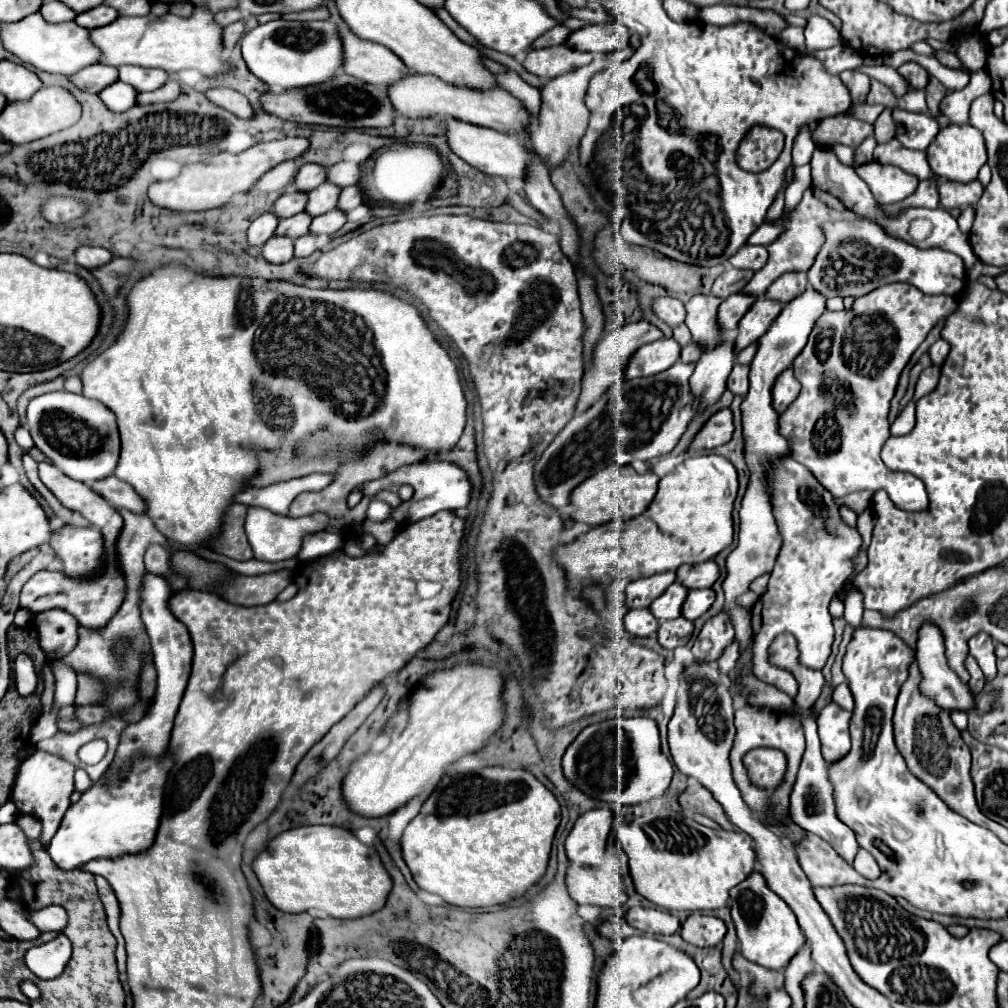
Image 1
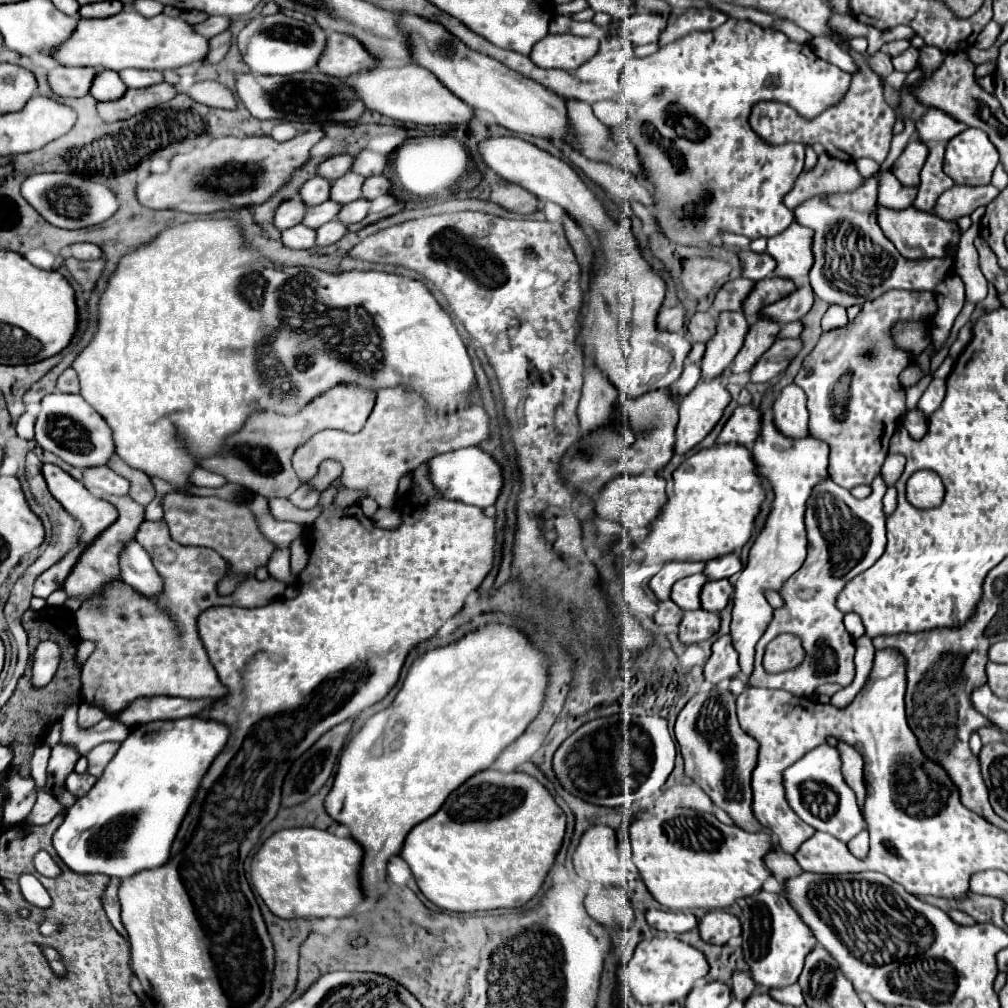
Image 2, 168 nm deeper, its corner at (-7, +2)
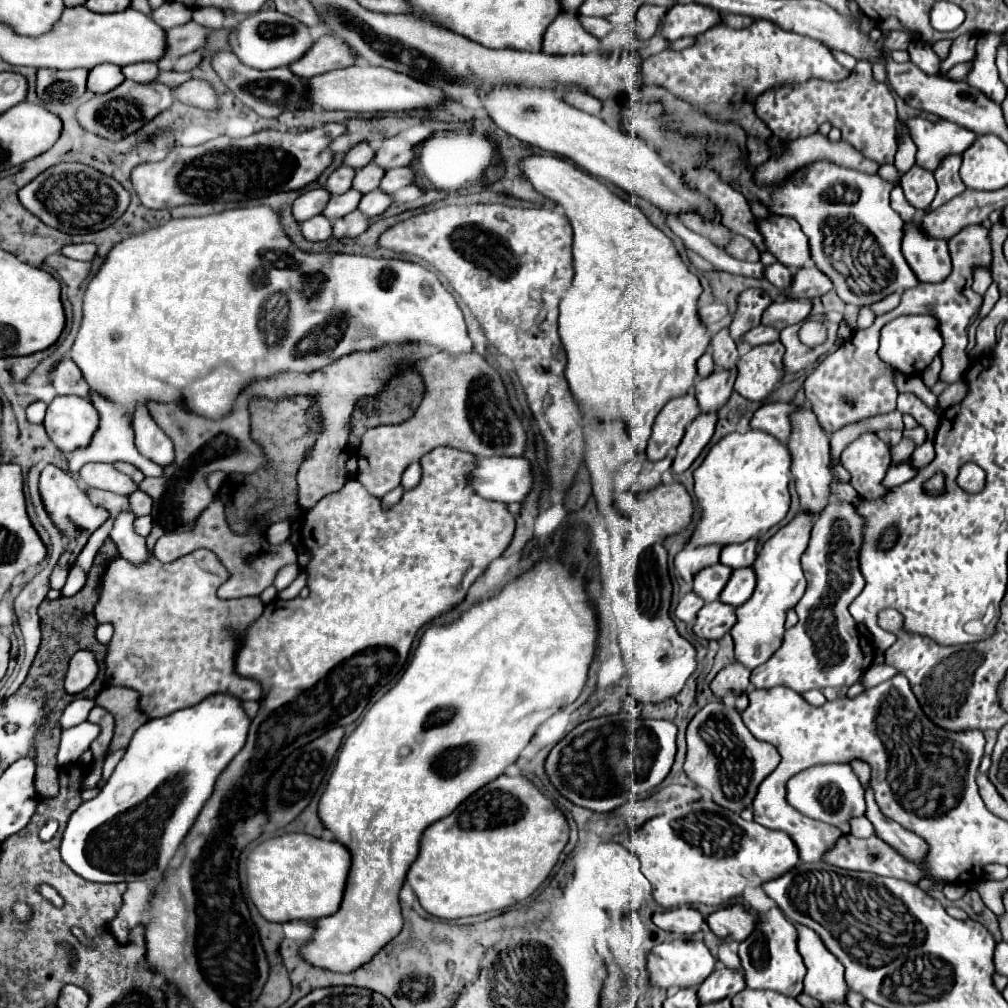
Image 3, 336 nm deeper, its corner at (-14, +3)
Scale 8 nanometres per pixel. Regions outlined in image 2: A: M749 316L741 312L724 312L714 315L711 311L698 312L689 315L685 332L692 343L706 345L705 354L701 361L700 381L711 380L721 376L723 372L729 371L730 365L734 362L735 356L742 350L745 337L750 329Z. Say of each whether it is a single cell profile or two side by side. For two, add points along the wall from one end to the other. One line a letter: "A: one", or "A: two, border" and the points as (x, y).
A: two, border (717, 316), (715, 333), (706, 345)

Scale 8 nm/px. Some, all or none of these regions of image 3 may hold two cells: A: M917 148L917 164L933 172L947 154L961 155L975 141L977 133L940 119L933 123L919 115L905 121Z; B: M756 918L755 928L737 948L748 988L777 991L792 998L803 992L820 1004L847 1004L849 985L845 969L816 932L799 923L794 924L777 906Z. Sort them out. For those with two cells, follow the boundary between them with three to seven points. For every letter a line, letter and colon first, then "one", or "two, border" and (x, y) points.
A: one
B: two, border (796, 924), (797, 950), (806, 968), (802, 982), (803, 991)

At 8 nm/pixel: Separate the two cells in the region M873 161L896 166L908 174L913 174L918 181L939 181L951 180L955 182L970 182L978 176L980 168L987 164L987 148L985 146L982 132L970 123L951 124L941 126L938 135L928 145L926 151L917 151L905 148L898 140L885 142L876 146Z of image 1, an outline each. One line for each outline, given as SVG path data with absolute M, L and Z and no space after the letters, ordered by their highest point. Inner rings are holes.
M947 122L946 127L941 126L938 135L928 145L925 154L931 170L942 180L970 182L977 178L980 168L987 164L987 148L984 136L970 123L951 124Z
M898 140L885 142L876 146L873 161L896 166L908 174L913 174L918 181L935 181L939 183L941 177L935 175L927 161L925 151L905 148Z

